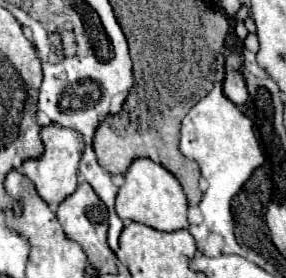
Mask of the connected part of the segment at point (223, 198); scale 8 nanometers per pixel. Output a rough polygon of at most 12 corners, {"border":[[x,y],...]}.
{"border":[[223,78],[181,126],[181,152],[207,190],[199,208],[223,254],[235,242],[231,200],[263,152]]}

